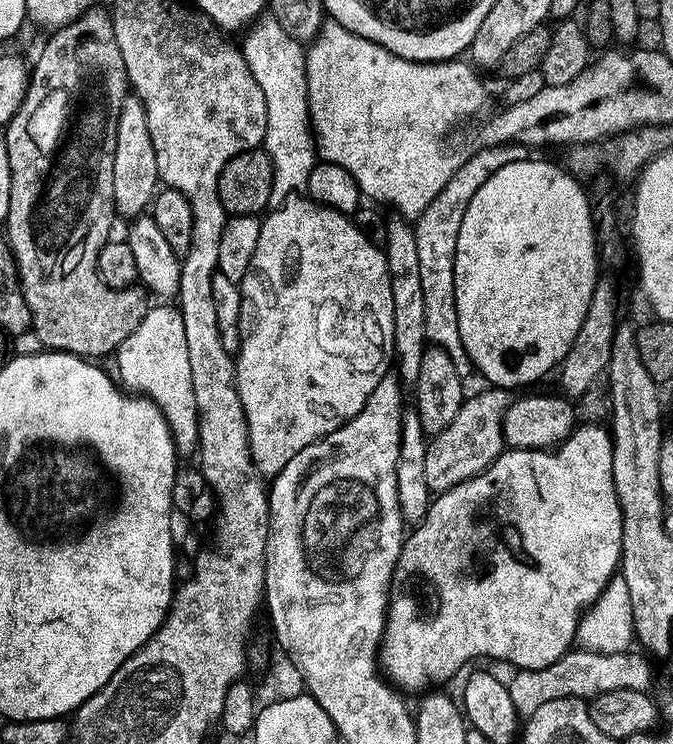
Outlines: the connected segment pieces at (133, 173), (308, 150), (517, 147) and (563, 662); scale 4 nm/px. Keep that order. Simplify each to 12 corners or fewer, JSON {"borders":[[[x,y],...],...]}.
{"borders":[[[122,102],[114,146],[117,213],[135,218],[158,191],[144,103]],[[270,14],[243,36],[268,121],[268,208],[307,189],[318,162],[306,48]],[[523,144],[477,148],[414,220],[427,341],[465,354],[454,302],[458,230],[478,186],[529,159]],[[569,650],[507,681],[522,718],[554,698],[648,692],[636,650]]]}

